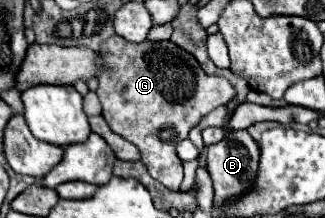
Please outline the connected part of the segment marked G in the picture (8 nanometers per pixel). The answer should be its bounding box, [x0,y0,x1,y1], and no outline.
[97,35,235,191]

